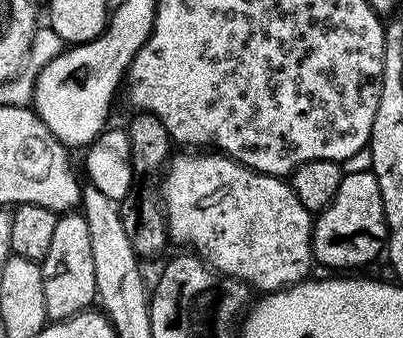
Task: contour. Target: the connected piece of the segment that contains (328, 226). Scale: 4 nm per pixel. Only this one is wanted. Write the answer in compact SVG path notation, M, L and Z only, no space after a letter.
M370 170L344 173L341 188L337 188L337 196L314 219L311 227L311 252L316 263L328 266L328 271L343 272L353 266L370 267L387 249L387 221L385 220L385 204L381 196L381 184L377 184L377 176Z

